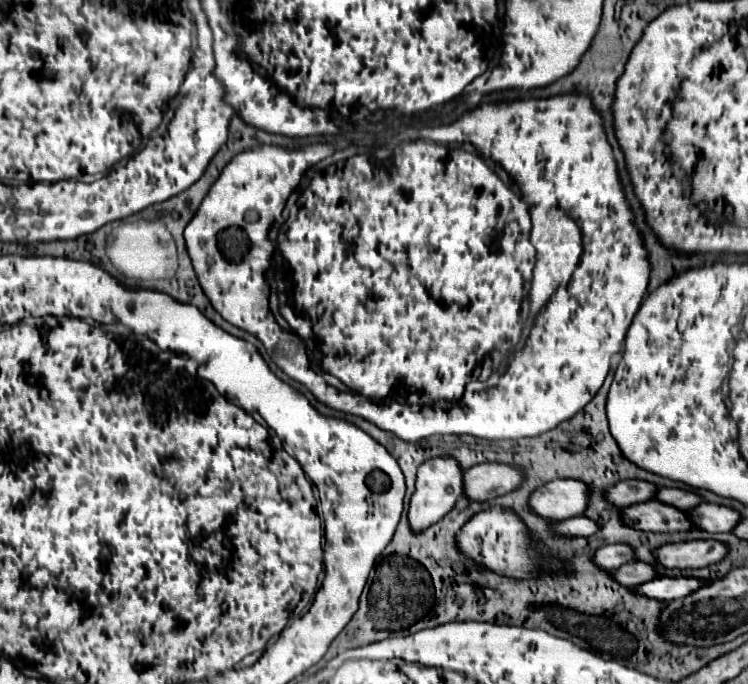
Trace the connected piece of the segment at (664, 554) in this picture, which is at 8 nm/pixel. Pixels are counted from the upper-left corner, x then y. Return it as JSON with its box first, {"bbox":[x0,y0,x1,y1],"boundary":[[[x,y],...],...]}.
{"bbox":[654,540,728,568],"boundary":[[[690,540],[666,544],[654,552],[656,562],[664,568],[702,568],[720,562],[728,554],[728,544],[720,540]]]}

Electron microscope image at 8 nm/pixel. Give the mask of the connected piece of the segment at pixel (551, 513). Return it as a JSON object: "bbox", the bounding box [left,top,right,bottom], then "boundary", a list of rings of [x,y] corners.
{"bbox":[530,478,588,520],"boundary":[[[560,478],[536,488],[530,496],[532,510],[548,520],[566,520],[580,516],[588,508],[588,484]]]}

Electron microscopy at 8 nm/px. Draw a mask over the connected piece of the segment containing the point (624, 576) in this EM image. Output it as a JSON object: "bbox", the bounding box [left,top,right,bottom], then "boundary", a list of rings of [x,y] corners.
{"bbox":[614,560,658,588],"boundary":[[[632,560],[632,562],[626,562],[624,566],[620,566],[618,570],[614,570],[614,578],[632,588],[632,586],[638,586],[638,584],[644,584],[644,582],[650,582],[658,576],[658,564],[646,564],[646,562],[638,562],[638,560]]]}

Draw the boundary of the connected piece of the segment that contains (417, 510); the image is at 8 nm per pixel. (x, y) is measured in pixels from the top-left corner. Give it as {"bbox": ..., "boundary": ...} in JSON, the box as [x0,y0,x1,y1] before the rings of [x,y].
{"bbox":[408,456,464,532],"boundary":[[[436,456],[424,464],[420,464],[416,474],[416,490],[410,500],[410,512],[408,520],[412,530],[420,532],[432,524],[436,524],[442,516],[450,512],[450,508],[456,504],[456,500],[464,494],[464,472],[456,460],[450,456]]]}

